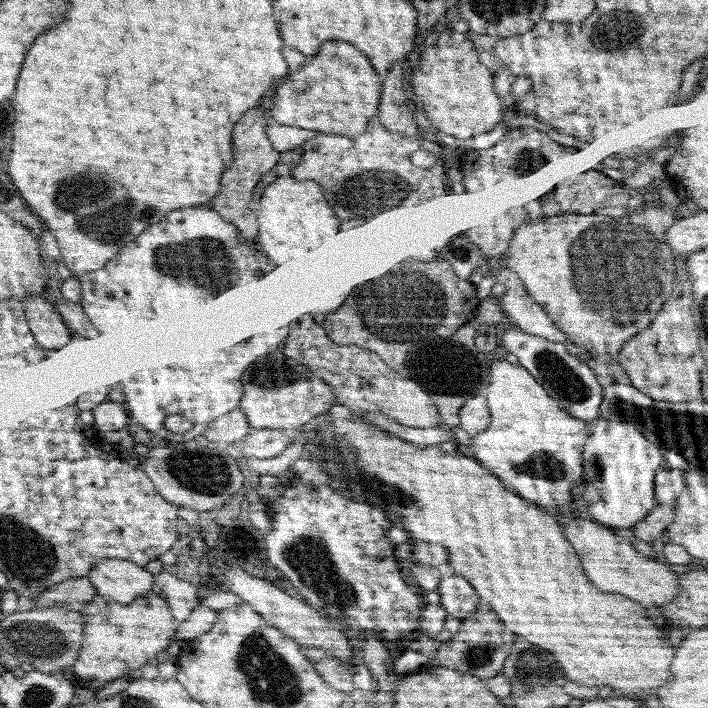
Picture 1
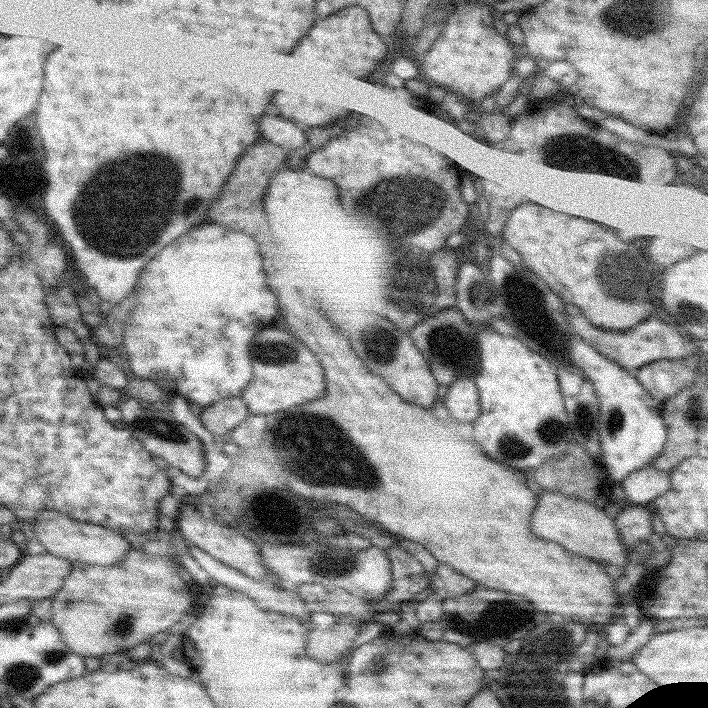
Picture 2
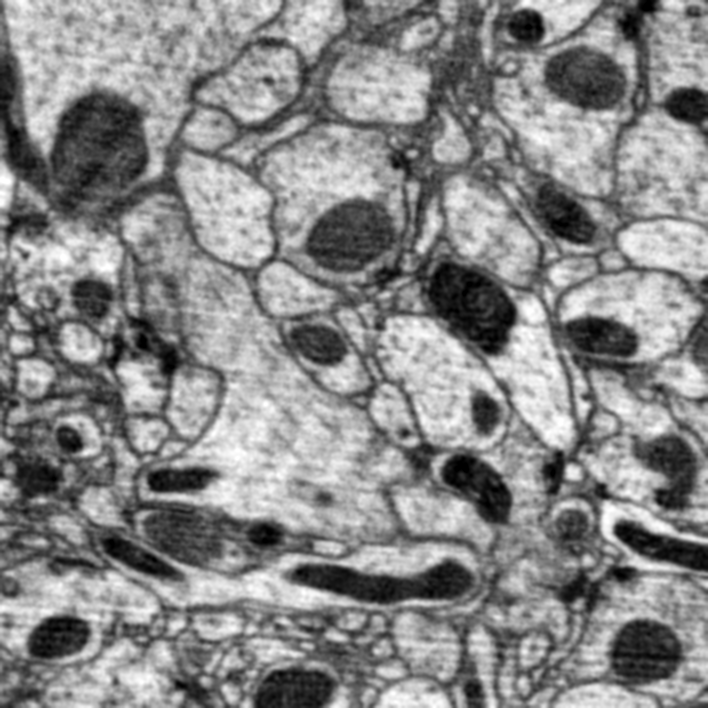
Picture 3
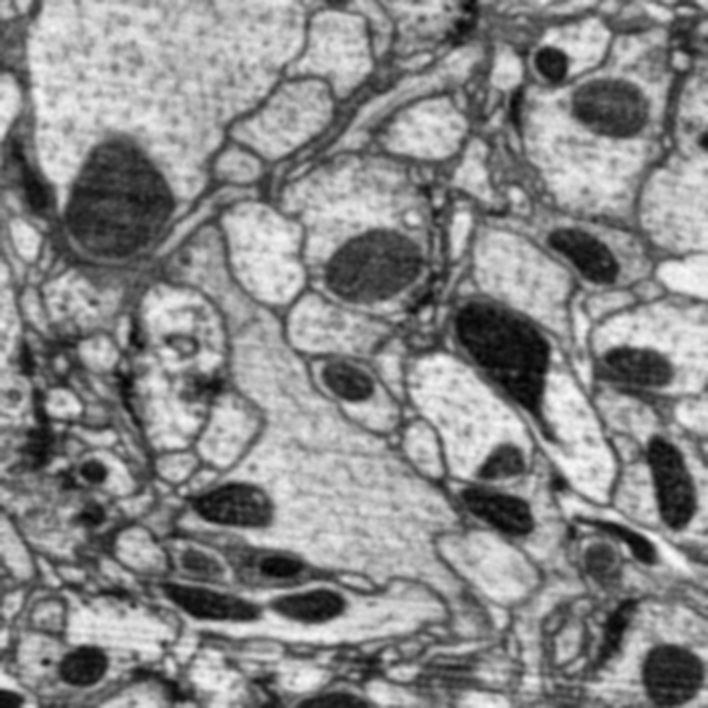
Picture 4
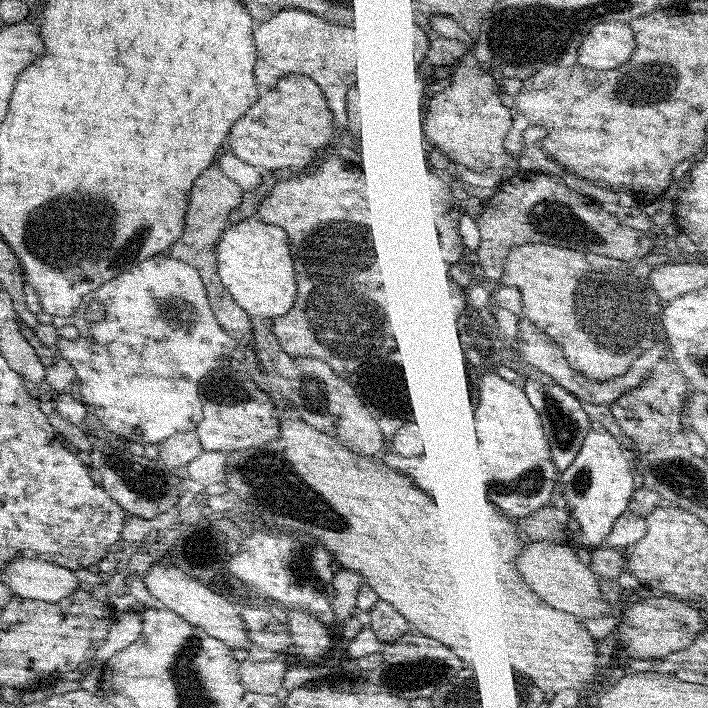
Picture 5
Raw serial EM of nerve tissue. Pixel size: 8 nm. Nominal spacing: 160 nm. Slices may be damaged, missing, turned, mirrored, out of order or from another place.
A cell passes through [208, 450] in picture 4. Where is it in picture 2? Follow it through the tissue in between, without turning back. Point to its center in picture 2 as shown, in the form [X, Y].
[286, 372]

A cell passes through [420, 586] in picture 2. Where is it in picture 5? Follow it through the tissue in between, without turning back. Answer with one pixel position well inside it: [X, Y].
[346, 583]

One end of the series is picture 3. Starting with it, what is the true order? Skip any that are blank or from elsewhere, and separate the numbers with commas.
3, 4, 2, 5, 1

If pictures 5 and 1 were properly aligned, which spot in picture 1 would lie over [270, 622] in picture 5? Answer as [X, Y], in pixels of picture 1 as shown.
[329, 608]

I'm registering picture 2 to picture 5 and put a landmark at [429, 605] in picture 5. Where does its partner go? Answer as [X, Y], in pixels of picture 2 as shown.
[500, 562]

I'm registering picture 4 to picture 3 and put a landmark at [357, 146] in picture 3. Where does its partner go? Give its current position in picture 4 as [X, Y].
[377, 175]

